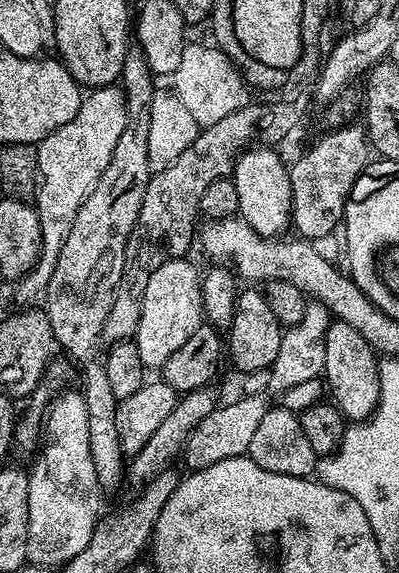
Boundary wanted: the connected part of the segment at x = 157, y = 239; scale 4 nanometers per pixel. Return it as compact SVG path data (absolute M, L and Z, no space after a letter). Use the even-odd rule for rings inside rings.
M303 96L279 100L276 104L250 102L227 114L221 121L204 127L192 145L175 162L152 175L125 250L124 272L116 288L113 310L109 310L109 318L105 318L103 323L104 341L130 340L134 337L149 278L165 261L186 257L191 248L191 239L194 236L196 239L195 216L200 215L199 199L207 187L214 180L228 179L234 173L239 157L248 148L260 142L267 146L279 146L302 122L306 112L307 100Z

